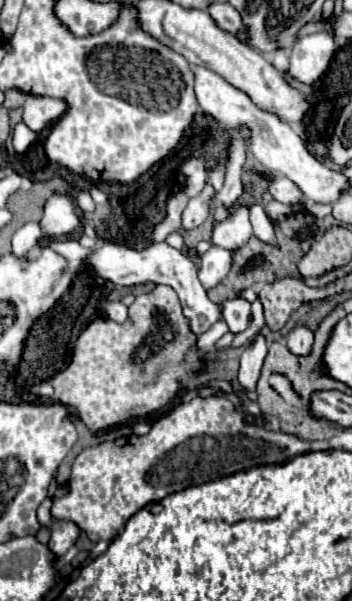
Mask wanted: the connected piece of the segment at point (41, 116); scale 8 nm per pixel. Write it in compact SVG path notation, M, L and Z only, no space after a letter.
M26 95L24 123L32 131L42 131L44 127L48 127L54 121L58 121L58 117L64 113L64 109L66 109L66 103L62 99Z

